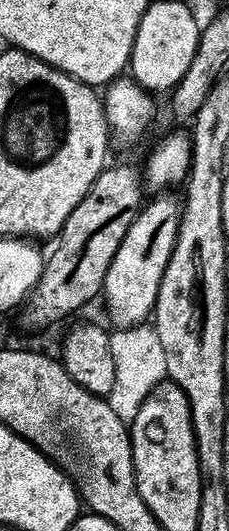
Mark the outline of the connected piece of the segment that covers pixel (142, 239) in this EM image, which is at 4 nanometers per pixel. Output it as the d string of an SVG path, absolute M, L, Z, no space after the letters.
M146 203L144 210L135 218L103 281L111 328L126 331L145 324L153 316L157 293L172 257L179 226L180 207L174 203Z

